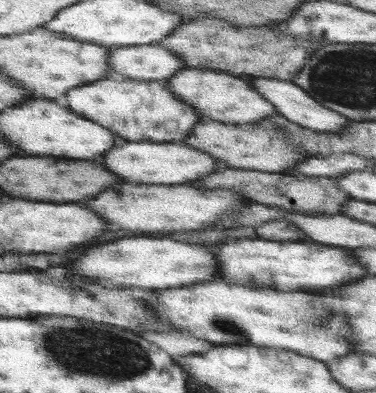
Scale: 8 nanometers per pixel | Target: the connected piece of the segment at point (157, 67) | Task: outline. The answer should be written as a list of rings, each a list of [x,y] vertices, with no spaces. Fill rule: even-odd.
[[[158,43],[115,47],[110,50],[110,70],[114,77],[137,80],[169,79],[186,68],[182,56]]]

